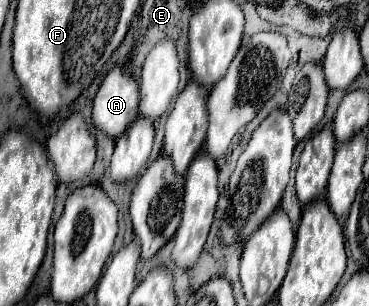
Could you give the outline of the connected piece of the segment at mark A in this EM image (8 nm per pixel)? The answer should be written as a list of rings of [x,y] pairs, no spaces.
[[[119,65],[103,79],[93,99],[93,125],[115,139],[137,117],[139,85]]]

